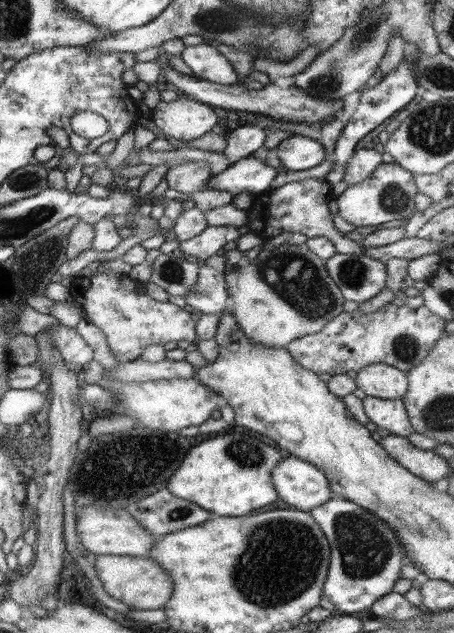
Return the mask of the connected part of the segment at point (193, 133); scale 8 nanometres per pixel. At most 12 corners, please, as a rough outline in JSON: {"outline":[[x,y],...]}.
{"outline":[[179,93],[160,99],[150,119],[162,132],[191,141],[211,131],[219,111]]}

